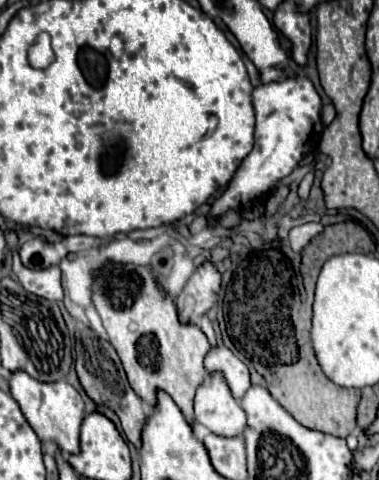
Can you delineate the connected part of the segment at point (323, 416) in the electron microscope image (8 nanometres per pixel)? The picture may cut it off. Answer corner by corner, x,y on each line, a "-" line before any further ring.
304,344
304,352
300,352
300,364
294,366
272,366
258,368
262,374
266,388
278,400
278,404
294,416
302,426
310,430
318,430
324,434
332,434
336,438
346,438
356,428
356,406
360,400
360,390
356,388
340,388
332,384
320,364
316,362
312,344

